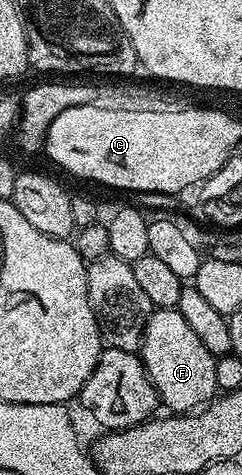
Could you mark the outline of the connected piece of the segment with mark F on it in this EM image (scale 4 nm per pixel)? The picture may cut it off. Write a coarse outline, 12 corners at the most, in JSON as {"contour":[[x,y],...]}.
{"contour":[[178,308],[155,309],[141,360],[172,414],[220,392],[217,358]]}

